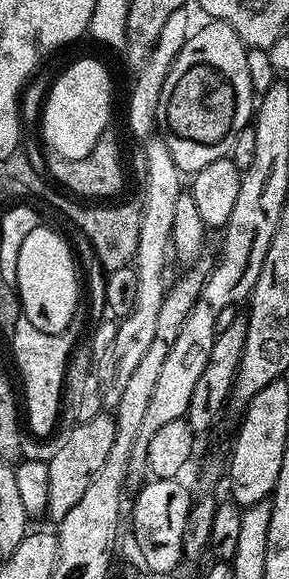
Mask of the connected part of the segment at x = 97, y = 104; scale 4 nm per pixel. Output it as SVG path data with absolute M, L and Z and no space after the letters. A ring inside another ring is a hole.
M84 57L73 65L68 65L51 82L42 106L42 122L44 121L44 141L52 148L51 152L62 159L82 159L82 155L90 155L94 151L94 143L109 128L108 120L112 117L112 77L108 69L100 61L92 57Z

